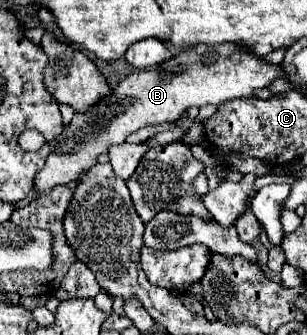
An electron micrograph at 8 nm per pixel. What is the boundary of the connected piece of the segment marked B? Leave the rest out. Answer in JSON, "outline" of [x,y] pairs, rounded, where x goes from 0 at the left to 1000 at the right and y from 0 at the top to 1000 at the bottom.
{"outline":[[[642,134],[642,146],[590,152],[577,170],[511,194],[511,206],[472,206],[414,224],[388,260],[342,296],[329,296],[283,337],[244,337],[225,379],[166,421],[166,457],[147,499],[121,516],[114,552],[127,576],[251,540],[264,510],[296,504],[316,487],[316,463],[349,457],[375,427],[394,433],[453,379],[577,361],[616,319],[713,313],[759,290],[811,290],[831,266],[863,266],[876,248],[915,230],[909,194],[876,194],[824,158],[759,146],[759,134]]]}

